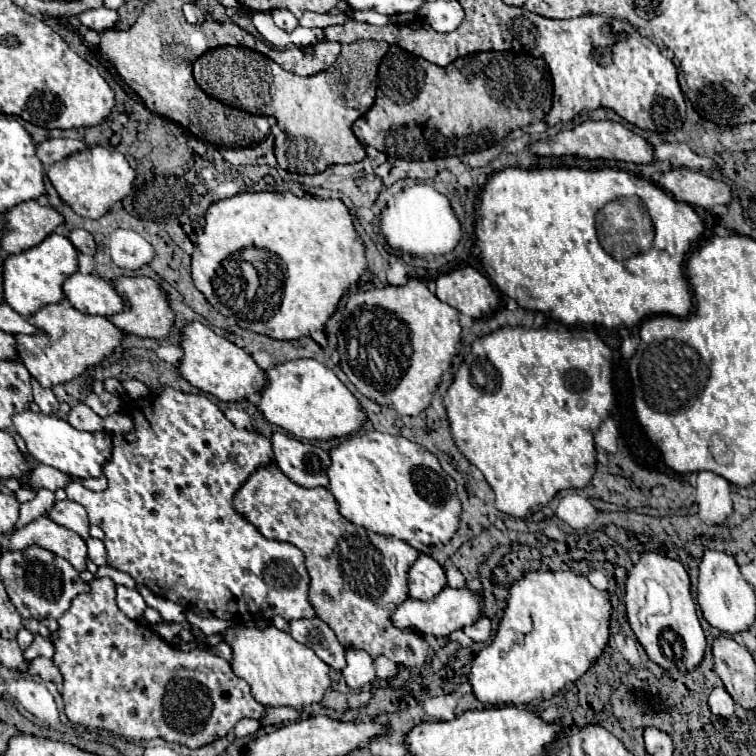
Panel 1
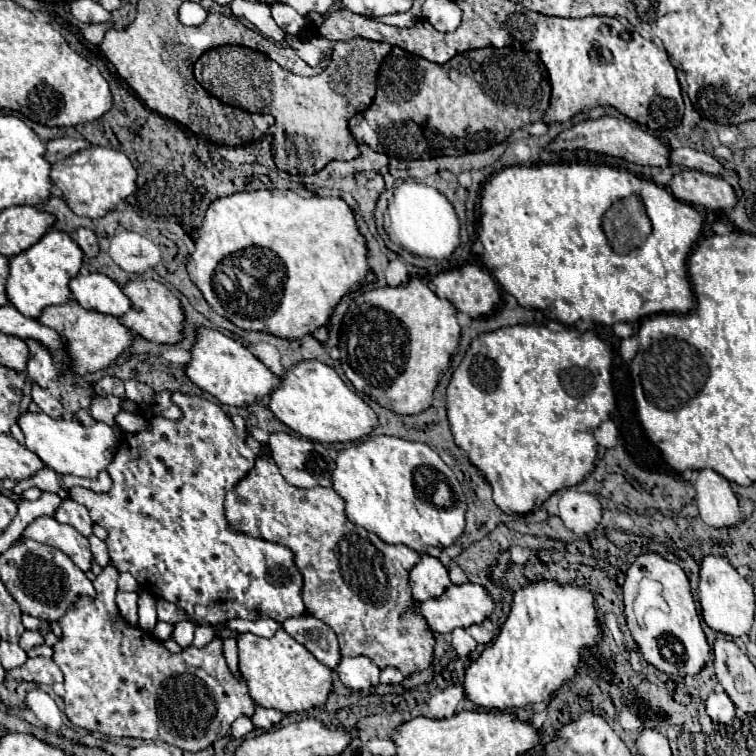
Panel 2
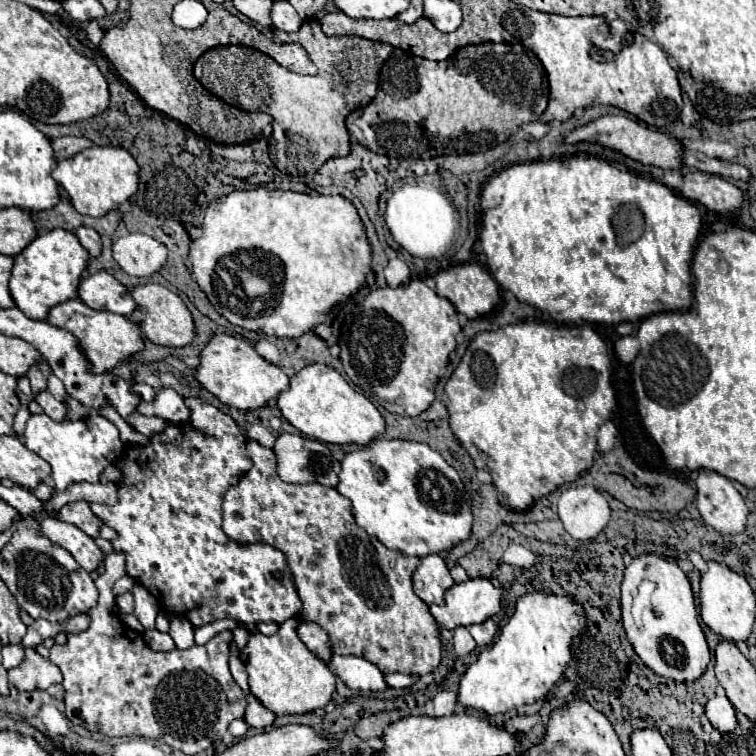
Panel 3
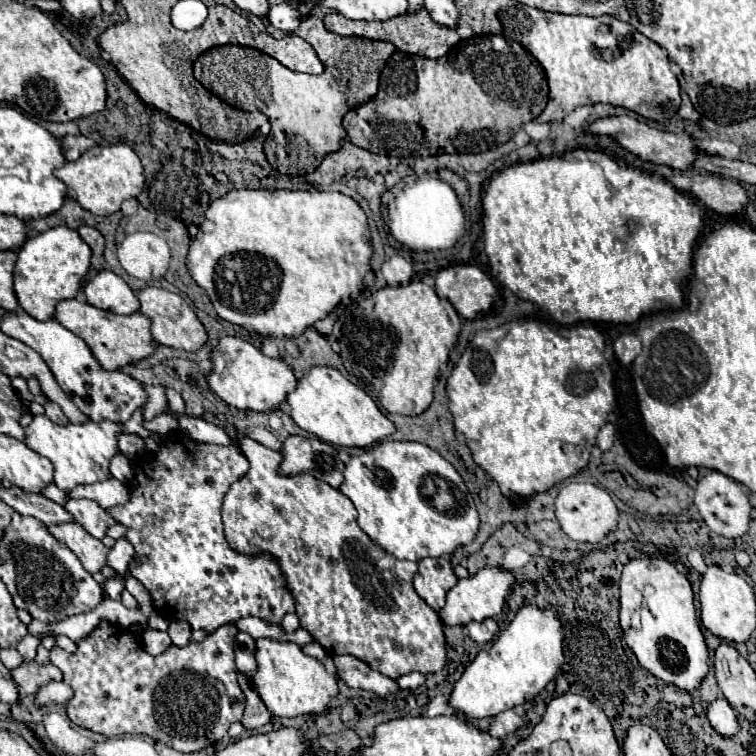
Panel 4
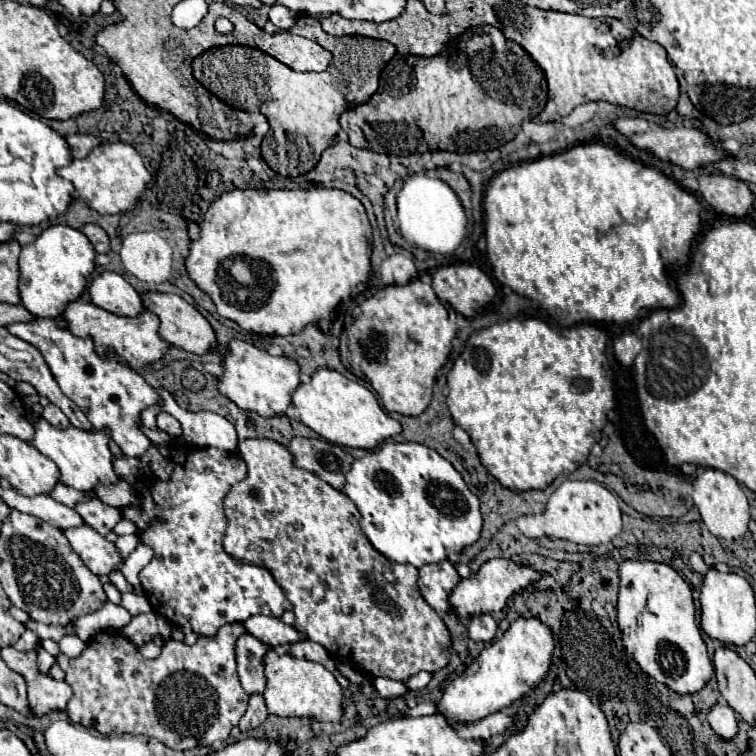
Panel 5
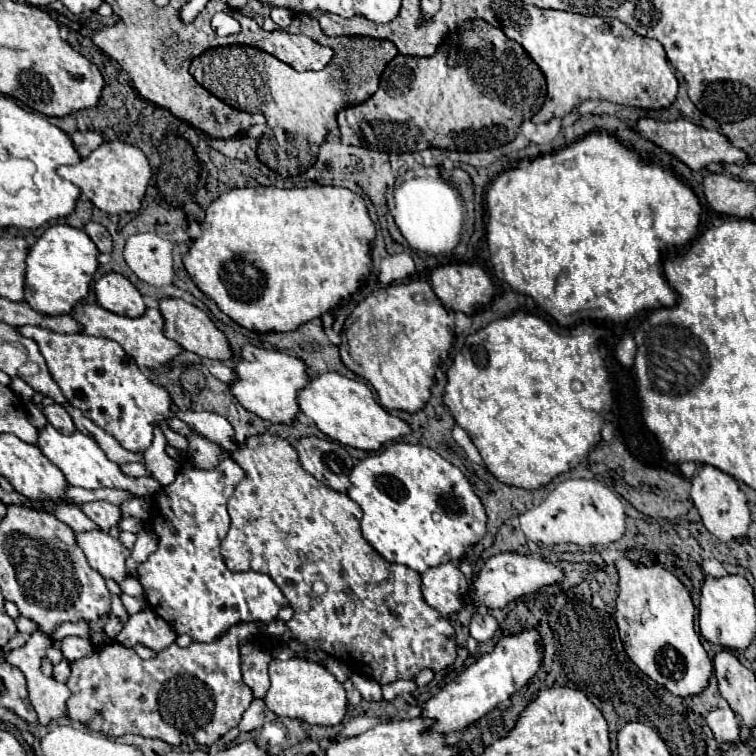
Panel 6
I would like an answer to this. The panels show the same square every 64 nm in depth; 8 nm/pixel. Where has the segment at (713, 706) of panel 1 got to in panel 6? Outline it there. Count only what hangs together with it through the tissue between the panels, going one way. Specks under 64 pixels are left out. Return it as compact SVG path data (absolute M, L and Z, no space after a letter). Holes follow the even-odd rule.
M724 706L724 708L716 708L708 714L706 718L714 738L722 744L732 744L738 740L738 732L740 732L740 726L738 726L738 720L736 720L736 714Z

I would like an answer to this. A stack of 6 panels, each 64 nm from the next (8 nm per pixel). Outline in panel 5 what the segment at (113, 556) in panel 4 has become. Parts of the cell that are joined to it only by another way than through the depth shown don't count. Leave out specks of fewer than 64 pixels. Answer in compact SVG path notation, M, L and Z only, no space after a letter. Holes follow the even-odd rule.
M130 534L118 536L118 540L116 540L116 548L118 548L118 552L120 552L122 558L126 558L136 548L136 544L138 544L138 538L130 536Z

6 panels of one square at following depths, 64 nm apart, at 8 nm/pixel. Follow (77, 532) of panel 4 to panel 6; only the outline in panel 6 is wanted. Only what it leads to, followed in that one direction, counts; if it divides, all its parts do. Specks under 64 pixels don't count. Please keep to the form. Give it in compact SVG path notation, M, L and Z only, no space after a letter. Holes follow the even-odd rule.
M94 530L94 532L78 532L76 540L78 546L84 550L90 566L98 570L104 578L110 578L114 582L122 582L128 578L126 560L130 556L130 550L122 548L122 542L118 538Z

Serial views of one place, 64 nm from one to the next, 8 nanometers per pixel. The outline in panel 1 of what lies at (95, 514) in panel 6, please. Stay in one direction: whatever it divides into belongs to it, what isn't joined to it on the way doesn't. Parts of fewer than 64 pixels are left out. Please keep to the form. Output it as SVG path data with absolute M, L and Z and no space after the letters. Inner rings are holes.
M62 500L62 502L56 502L56 506L52 508L52 512L48 514L50 520L54 520L56 524L60 526L66 526L74 532L78 532L84 540L90 538L90 532L88 532L88 514L84 510L82 504L78 502L72 502L72 500Z

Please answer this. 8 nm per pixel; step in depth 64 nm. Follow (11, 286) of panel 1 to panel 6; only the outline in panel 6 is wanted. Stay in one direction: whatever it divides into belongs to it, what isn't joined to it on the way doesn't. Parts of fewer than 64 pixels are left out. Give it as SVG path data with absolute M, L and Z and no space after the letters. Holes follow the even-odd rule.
M56 224L50 226L30 248L26 258L26 302L48 316L70 314L74 304L88 296L92 276L98 270L98 248L84 230Z

